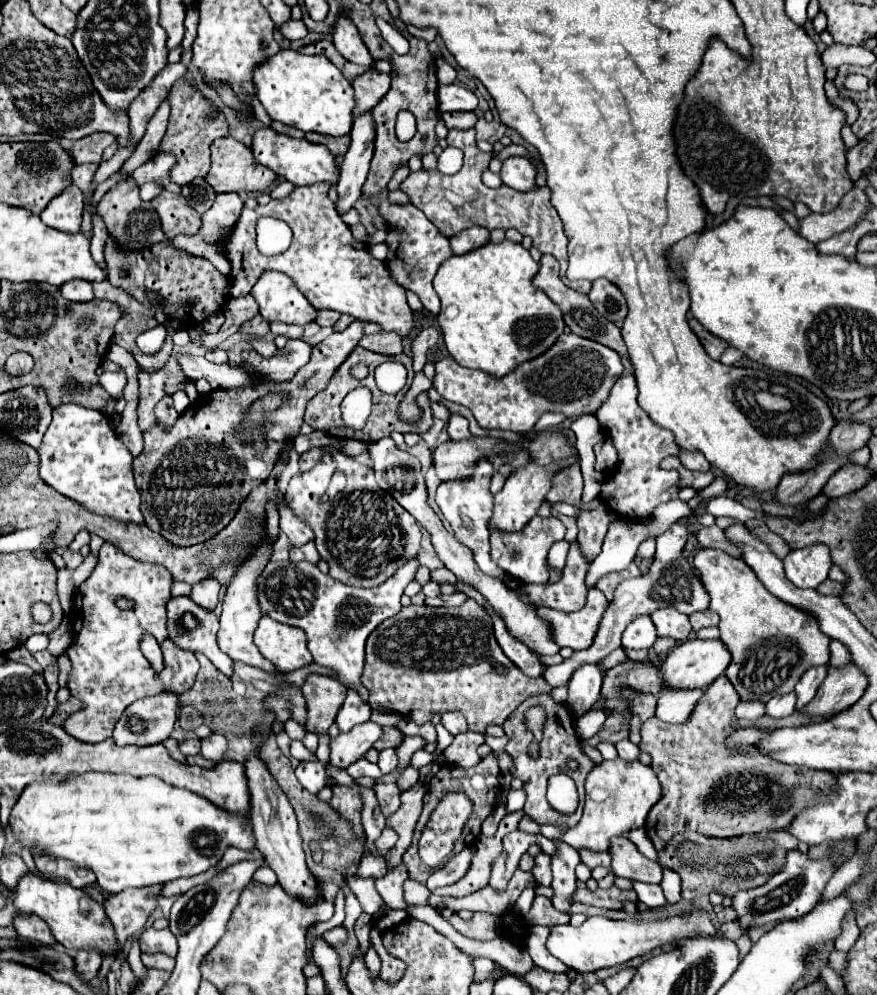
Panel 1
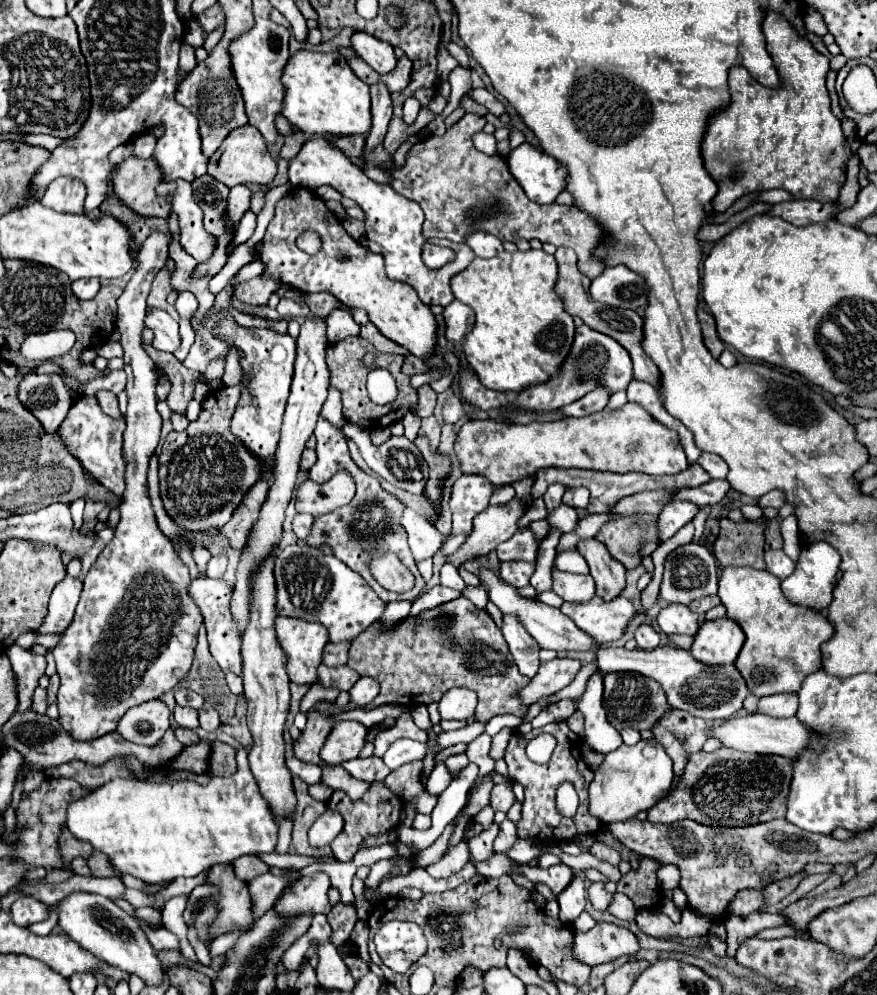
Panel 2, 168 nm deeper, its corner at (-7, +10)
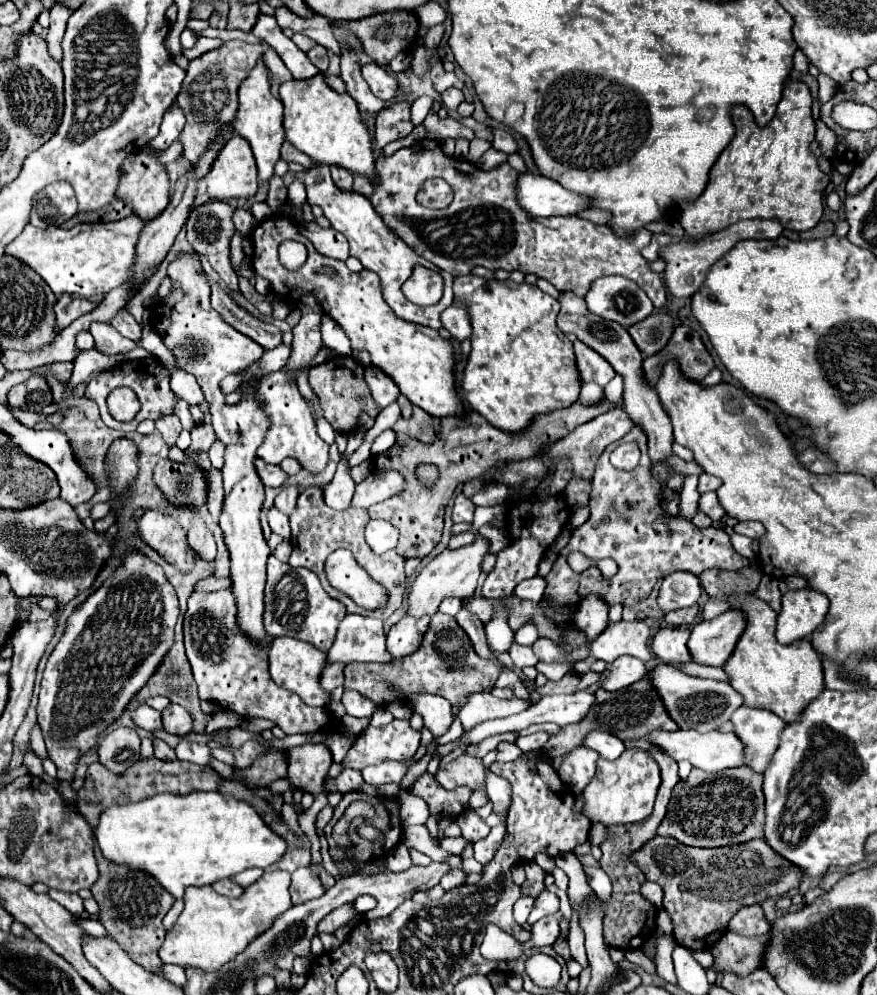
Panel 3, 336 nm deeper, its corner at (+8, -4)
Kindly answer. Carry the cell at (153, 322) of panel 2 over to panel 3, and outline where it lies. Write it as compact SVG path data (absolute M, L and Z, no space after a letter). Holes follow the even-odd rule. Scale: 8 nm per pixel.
M119 312L113 320L111 320L111 324L125 336L125 338L131 338L131 340L139 340L141 338L141 332L143 332L143 326L131 316L131 314L127 314L127 312Z

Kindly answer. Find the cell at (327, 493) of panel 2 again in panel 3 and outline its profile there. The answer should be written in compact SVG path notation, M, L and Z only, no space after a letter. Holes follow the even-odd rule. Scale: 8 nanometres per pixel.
M285 486L275 498L275 508L285 516L291 516L293 510L297 510L297 496L299 496L299 490L295 486Z

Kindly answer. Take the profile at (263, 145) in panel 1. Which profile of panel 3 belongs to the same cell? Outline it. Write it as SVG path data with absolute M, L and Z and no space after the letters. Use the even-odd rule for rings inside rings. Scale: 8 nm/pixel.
M319 166L319 168L309 168L309 170L301 170L295 174L297 180L301 180L307 188L307 202L313 206L317 204L325 218L331 222L331 226L335 230L339 230L347 240L349 240L349 246L351 246L351 256L359 258L361 264L369 270L373 270L379 278L381 278L381 292L383 292L383 298L385 302L391 306L391 310L407 320L407 322L413 322L413 324L421 324L421 326L429 326L429 328L435 328L439 330L441 328L441 322L439 322L439 314L453 304L453 274L445 272L443 278L445 278L445 292L441 296L441 300L433 306L417 306L413 302L409 302L403 292L401 292L401 284L411 276L413 272L413 266L415 264L423 264L423 266L431 266L429 262L425 262L425 258L421 258L419 254L415 254L413 250L409 250L409 246L405 246L405 242L401 242L401 238L397 238L397 234L393 234L393 230L389 230L389 226L385 226L385 222L381 222L381 216L373 210L371 202L357 194L357 192L347 192L347 190L339 190L335 186L335 182L331 180L331 174L329 174L329 166Z

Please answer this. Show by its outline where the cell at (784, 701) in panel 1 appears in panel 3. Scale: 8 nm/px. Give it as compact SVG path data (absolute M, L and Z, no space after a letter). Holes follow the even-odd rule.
M747 706L737 708L731 716L731 722L735 726L735 734L747 748L747 766L751 766L755 772L765 772L765 766L779 746L779 732L785 722L769 710Z

